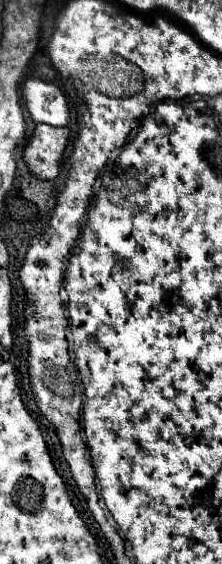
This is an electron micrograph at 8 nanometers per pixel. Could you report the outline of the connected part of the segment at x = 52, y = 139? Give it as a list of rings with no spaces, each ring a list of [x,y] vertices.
[[[37,124],[23,150],[23,160],[29,166],[29,172],[39,180],[57,178],[67,142],[69,142],[67,128]]]

